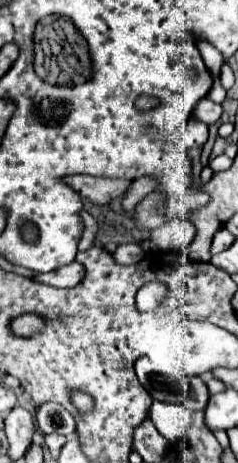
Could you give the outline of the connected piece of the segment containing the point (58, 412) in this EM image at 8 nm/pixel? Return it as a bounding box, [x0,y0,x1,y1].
[36,403,74,435]

